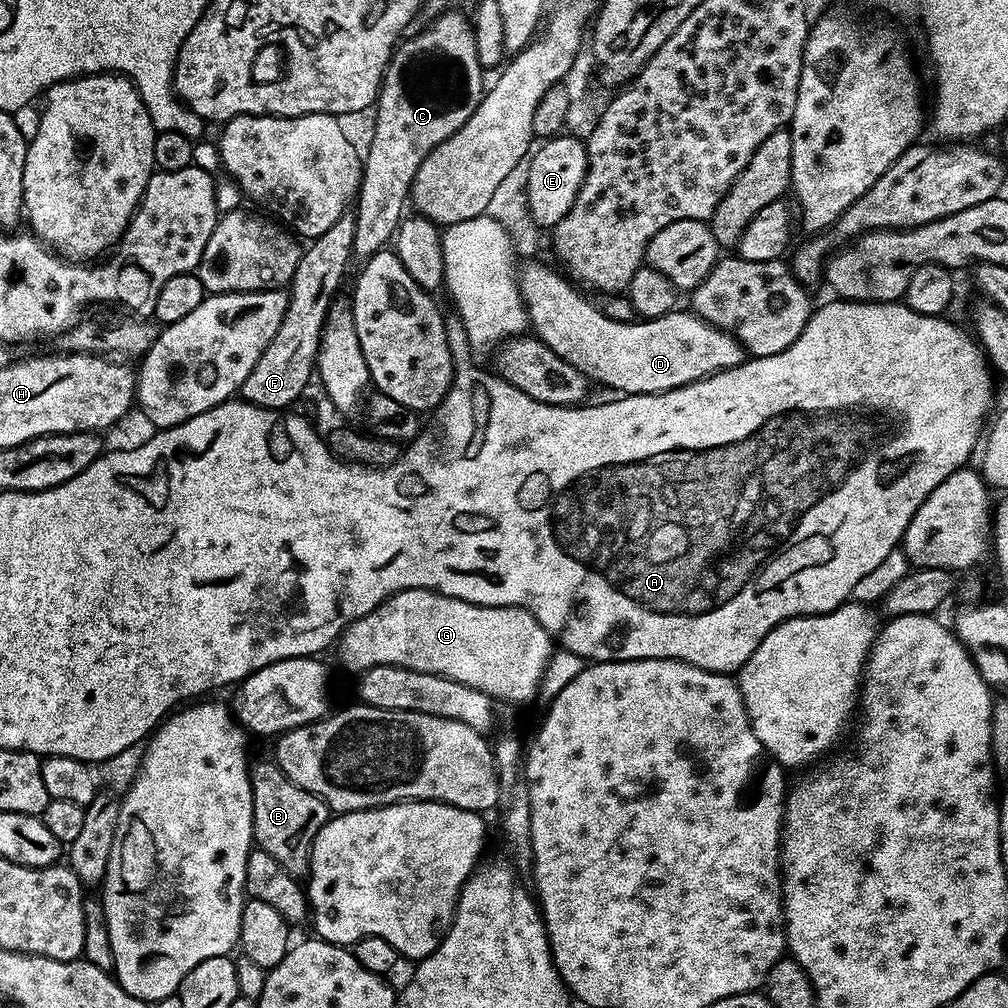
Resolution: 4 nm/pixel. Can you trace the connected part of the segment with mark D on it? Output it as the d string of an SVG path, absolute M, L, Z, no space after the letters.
M536 258L529 259L518 268L520 296L524 299L524 309L528 311L531 331L536 339L550 346L550 350L554 350L558 358L570 362L570 366L578 369L583 376L588 377L589 381L596 383L597 380L598 383L613 388L616 391L613 393L641 396L655 392L669 392L695 380L712 376L716 372L721 372L723 368L733 368L743 364L746 359L743 346L729 332L708 324L691 310L668 312L656 320L640 318L633 323L615 321L599 307L595 308L584 297L587 295L565 275L559 271L556 273L554 269L547 268L538 261Z

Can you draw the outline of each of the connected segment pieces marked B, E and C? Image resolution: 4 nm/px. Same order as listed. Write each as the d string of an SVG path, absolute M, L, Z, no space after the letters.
M271 759L268 760L260 760L251 765L252 769L252 793L254 794L254 822L252 823L252 839L255 843L260 847L260 849L266 854L270 854L270 858L274 858L278 863L280 863L280 867L284 869L284 871L288 872L290 875L297 878L307 877L310 871L310 861L312 859L312 843L314 842L314 838L318 834L318 830L322 830L322 826L326 826L326 822L330 819L330 809L328 807L328 803L324 801L322 798L318 798L314 795L310 790L302 790L302 786L298 786L297 784L291 784L288 780L288 775L284 773L284 771L276 765Z
M561 134L544 140L542 150L530 165L526 182L528 215L541 229L551 230L574 206L574 198L588 173L588 150L583 139Z
M449 10L437 16L435 20L425 23L423 27L417 36L409 35L397 43L392 59L388 62L388 68L384 71L384 80L380 83L380 95L376 97L376 125L372 128L372 141L368 144L368 153L365 151L362 156L360 191L354 201L356 225L352 250L360 258L373 256L375 252L389 247L405 215L404 204L406 208L412 182L418 174L418 166L422 166L424 159L439 144L446 142L450 134L466 126L470 114L474 114L486 91L486 72L478 62L471 19L463 11Z

